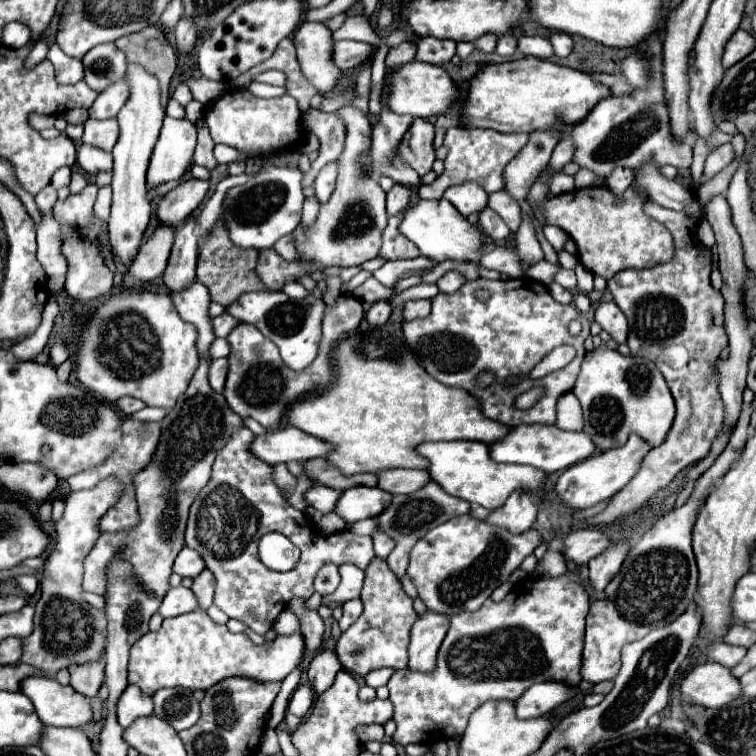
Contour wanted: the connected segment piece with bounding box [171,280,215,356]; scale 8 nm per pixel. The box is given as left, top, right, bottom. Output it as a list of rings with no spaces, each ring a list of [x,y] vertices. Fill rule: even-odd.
[[[193,280],[191,286],[173,292],[171,298],[181,318],[199,328],[199,340],[197,340],[199,354],[209,356],[209,346],[215,340],[215,334],[211,332],[211,318],[207,316],[207,308],[211,304],[207,288],[199,284],[199,280]]]

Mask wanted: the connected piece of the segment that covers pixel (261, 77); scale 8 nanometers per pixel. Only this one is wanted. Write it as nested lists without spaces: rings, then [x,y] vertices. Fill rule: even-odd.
[[[265,70],[265,72],[257,74],[255,80],[265,82],[265,84],[273,84],[273,86],[285,86],[285,74],[279,70]]]

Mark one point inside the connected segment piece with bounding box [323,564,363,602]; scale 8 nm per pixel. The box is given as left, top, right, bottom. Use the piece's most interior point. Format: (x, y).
(351, 578)

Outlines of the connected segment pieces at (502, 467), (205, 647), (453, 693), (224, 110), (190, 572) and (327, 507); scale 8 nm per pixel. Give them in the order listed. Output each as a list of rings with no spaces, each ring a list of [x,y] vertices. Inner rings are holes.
[[[425,442],[417,448],[417,452],[429,460],[427,470],[431,472],[431,480],[441,484],[443,490],[447,490],[451,496],[463,498],[471,504],[479,504],[487,510],[501,508],[515,490],[529,494],[541,492],[547,480],[547,474],[539,468],[493,462],[489,456],[489,446],[485,442]]]
[[[189,612],[175,618],[163,620],[163,626],[159,632],[147,632],[137,640],[137,644],[131,648],[129,658],[129,682],[139,686],[145,694],[153,696],[159,688],[175,688],[183,686],[189,690],[207,690],[213,684],[219,684],[221,680],[239,676],[249,678],[255,682],[281,682],[303,658],[303,638],[301,634],[295,636],[279,636],[273,640],[271,646],[257,646],[253,644],[245,634],[231,634],[227,626],[215,624],[207,612]]]
[[[581,566],[579,574],[565,572],[559,578],[535,580],[531,576],[515,584],[503,602],[487,600],[475,612],[453,616],[437,654],[437,668],[431,674],[409,668],[395,670],[387,684],[397,722],[393,742],[407,746],[423,740],[433,744],[437,738],[447,740],[463,734],[471,712],[483,702],[517,700],[535,682],[551,680],[577,688],[585,616],[591,604],[583,586],[585,580],[587,566]]]
[[[239,88],[227,90],[227,94],[209,104],[209,108],[205,110],[205,124],[211,132],[213,142],[233,146],[245,154],[255,154],[261,158],[283,150],[305,136],[301,112],[295,98],[287,94],[279,98],[257,98],[251,92]]]
[[[187,546],[179,552],[179,556],[175,558],[175,564],[173,564],[173,572],[177,572],[183,578],[195,578],[203,570],[205,570],[203,558],[199,556],[199,552],[195,552],[195,550],[187,548]]]
[[[315,486],[311,488],[311,492],[307,492],[307,504],[313,506],[315,510],[323,512],[323,514],[329,514],[335,510],[337,506],[337,500],[341,498],[341,490],[333,490],[333,488],[325,488],[325,486]]]

